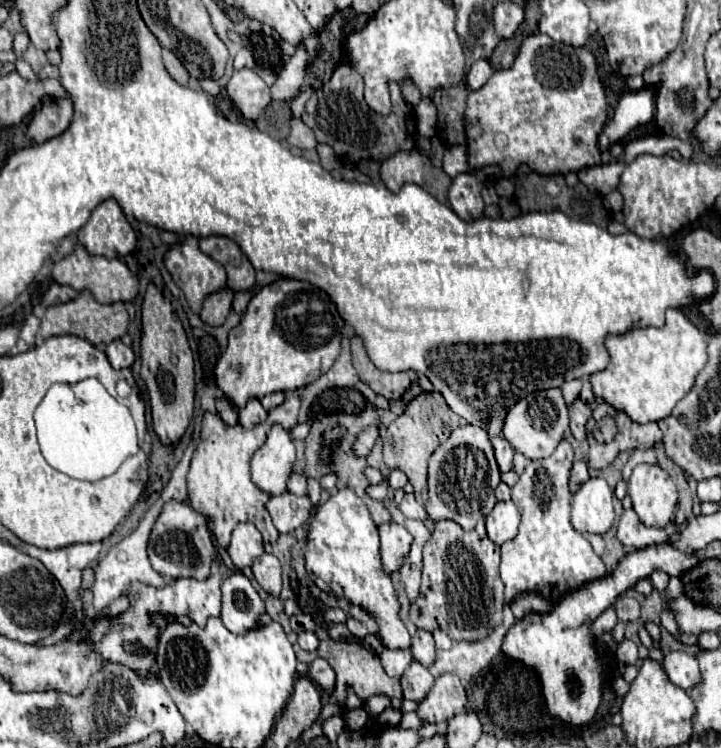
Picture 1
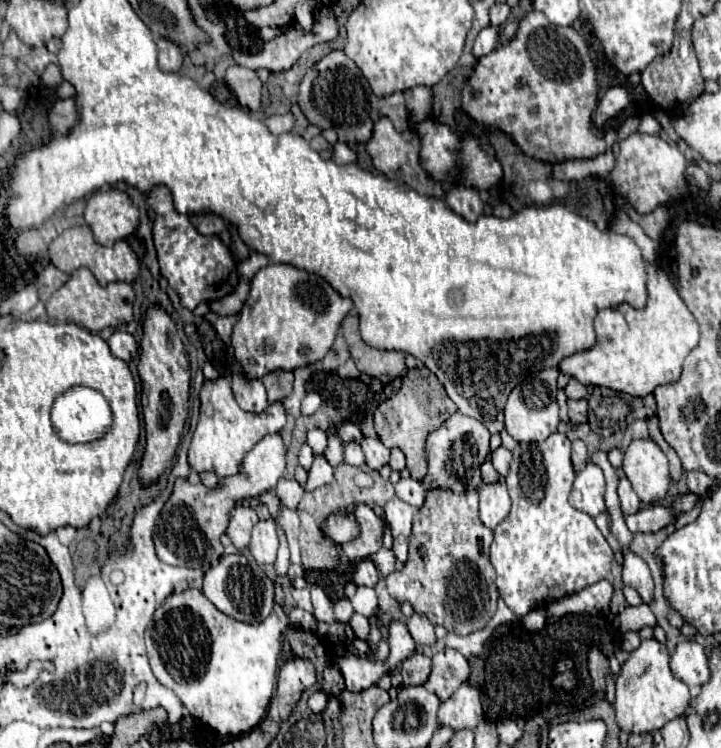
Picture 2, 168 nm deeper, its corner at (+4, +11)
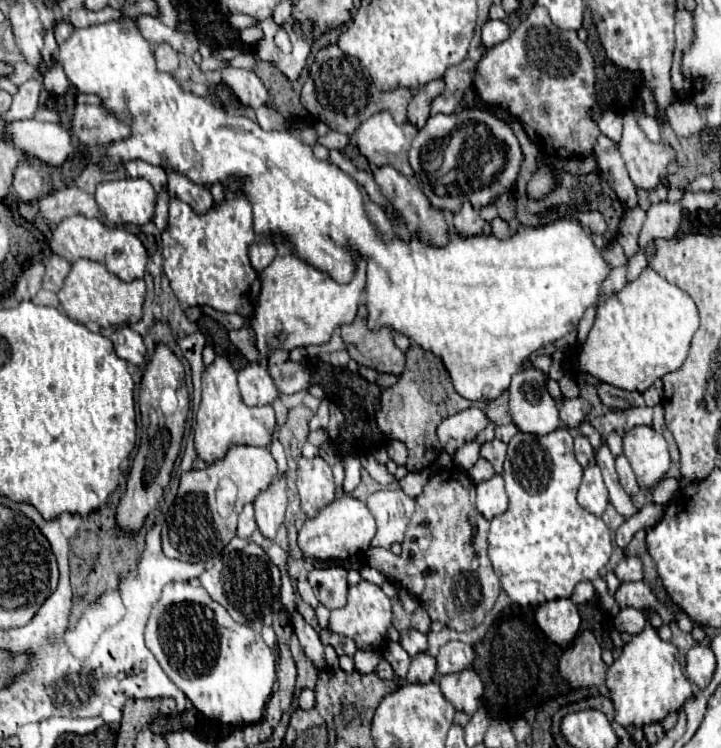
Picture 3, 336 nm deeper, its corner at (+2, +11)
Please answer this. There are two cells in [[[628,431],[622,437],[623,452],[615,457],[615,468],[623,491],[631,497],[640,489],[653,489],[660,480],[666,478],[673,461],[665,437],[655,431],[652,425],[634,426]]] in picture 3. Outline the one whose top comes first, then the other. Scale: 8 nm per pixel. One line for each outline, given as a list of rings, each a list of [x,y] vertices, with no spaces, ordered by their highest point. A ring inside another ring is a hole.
[[[652,425],[634,426],[622,437],[623,455],[633,467],[640,489],[653,489],[672,464],[667,441]]]
[[[623,453],[615,457],[615,468],[623,491],[629,497],[640,492],[640,486],[638,486],[633,467],[631,467],[631,463]]]

